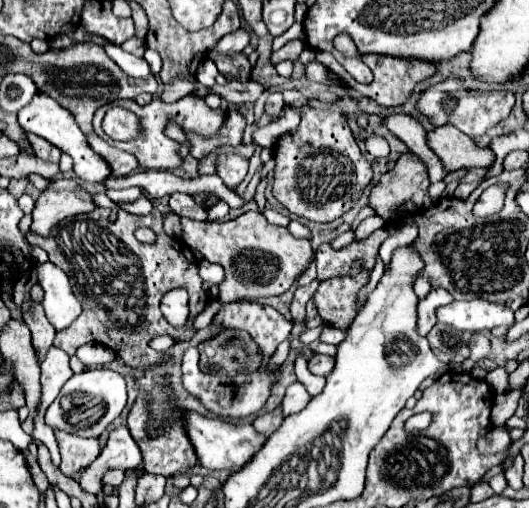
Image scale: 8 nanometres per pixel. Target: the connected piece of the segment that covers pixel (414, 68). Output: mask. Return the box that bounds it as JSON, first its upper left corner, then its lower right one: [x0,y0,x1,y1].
[317,52,437,106]

